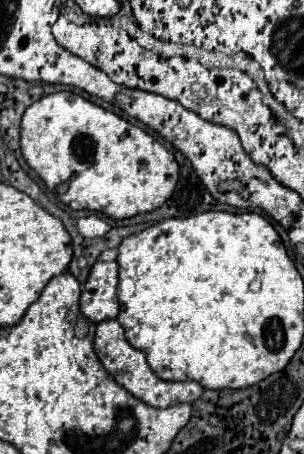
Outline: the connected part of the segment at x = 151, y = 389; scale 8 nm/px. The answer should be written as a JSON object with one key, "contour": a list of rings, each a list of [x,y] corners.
{"contour":[[[111,319],[111,321],[101,321],[97,325],[97,333],[95,333],[95,353],[101,361],[101,365],[107,369],[107,373],[121,385],[125,387],[131,395],[135,395],[137,399],[141,399],[143,403],[151,405],[151,407],[171,407],[171,405],[177,405],[177,403],[195,403],[201,393],[203,393],[203,387],[197,383],[197,381],[181,381],[181,383],[169,383],[169,381],[163,381],[159,379],[151,367],[147,365],[147,359],[145,359],[145,353],[131,347],[125,339],[125,333],[123,333],[123,327],[119,325],[117,319]]]}

